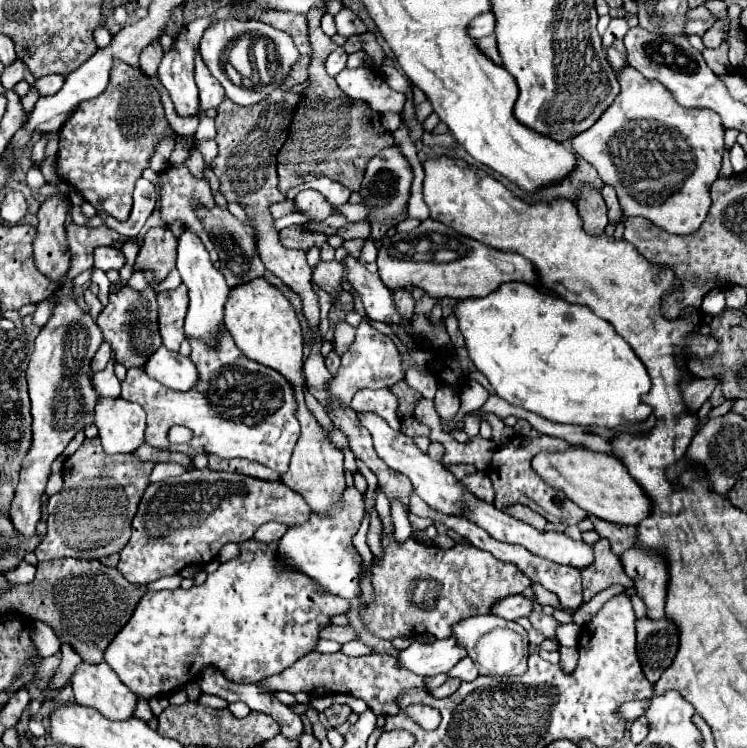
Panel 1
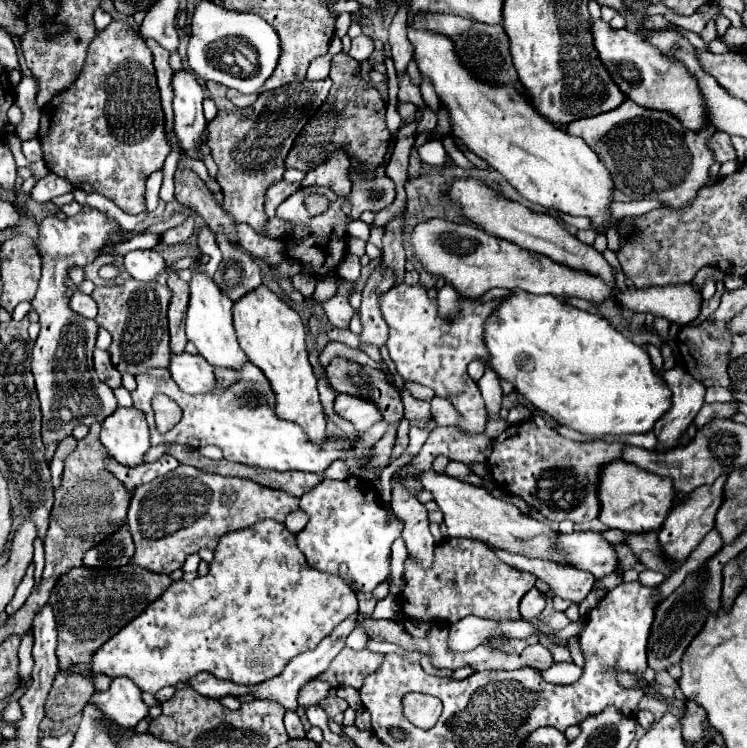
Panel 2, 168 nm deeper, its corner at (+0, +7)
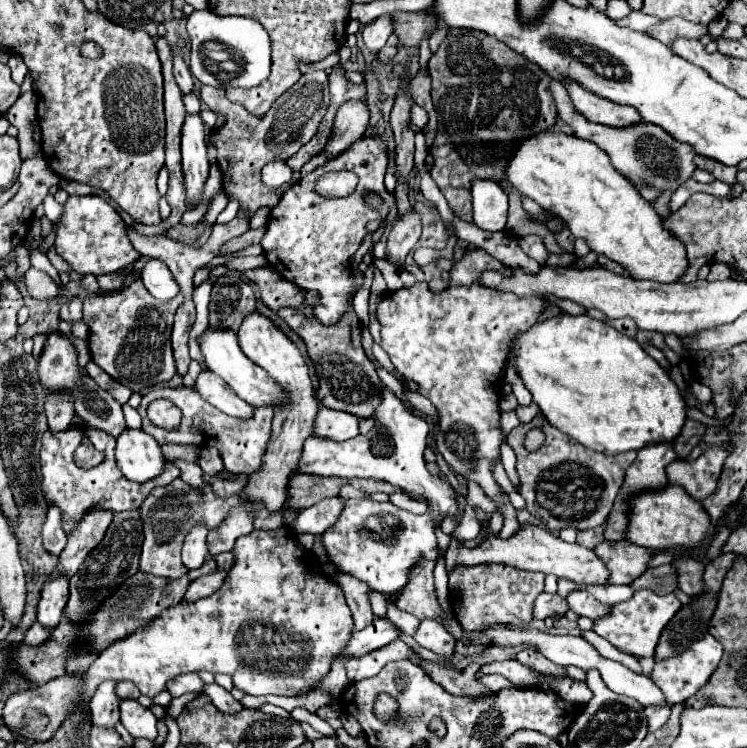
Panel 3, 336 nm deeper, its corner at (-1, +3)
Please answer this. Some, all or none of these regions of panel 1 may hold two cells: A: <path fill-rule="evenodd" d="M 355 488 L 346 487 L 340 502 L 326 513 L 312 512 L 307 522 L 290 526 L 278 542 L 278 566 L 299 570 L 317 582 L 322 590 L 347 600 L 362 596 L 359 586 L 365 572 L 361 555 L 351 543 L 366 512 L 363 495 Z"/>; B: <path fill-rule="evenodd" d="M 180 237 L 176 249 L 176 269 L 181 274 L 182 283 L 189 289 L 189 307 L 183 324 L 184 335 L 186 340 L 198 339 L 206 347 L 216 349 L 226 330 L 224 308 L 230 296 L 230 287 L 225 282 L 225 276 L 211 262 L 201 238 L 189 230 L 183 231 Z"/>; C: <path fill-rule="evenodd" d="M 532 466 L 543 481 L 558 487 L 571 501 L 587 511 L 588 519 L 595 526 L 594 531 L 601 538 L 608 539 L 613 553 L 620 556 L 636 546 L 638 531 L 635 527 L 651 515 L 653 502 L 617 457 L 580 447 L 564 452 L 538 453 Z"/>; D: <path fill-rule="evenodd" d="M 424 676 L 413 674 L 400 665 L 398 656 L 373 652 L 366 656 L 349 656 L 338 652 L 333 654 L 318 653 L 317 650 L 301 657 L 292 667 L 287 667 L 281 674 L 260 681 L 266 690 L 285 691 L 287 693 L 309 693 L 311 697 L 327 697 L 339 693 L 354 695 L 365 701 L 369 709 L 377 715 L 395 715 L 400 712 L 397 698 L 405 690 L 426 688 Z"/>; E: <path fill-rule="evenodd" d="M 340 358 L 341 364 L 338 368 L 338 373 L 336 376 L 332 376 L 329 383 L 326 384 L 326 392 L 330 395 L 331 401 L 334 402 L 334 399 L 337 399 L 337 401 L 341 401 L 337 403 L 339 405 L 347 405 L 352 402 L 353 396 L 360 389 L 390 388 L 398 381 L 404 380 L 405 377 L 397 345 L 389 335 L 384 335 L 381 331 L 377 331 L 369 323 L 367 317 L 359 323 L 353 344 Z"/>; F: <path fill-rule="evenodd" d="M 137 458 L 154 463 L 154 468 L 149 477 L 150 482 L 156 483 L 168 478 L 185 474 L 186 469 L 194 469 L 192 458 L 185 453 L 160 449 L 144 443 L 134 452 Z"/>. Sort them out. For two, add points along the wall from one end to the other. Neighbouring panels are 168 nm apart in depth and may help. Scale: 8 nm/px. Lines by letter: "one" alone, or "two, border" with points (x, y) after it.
A: one
B: one
C: two, border (590, 516), (596, 516), (614, 524), (632, 525), (634, 527)
D: one
E: one
F: two, border (154, 464), (161, 461), (172, 461), (187, 468)

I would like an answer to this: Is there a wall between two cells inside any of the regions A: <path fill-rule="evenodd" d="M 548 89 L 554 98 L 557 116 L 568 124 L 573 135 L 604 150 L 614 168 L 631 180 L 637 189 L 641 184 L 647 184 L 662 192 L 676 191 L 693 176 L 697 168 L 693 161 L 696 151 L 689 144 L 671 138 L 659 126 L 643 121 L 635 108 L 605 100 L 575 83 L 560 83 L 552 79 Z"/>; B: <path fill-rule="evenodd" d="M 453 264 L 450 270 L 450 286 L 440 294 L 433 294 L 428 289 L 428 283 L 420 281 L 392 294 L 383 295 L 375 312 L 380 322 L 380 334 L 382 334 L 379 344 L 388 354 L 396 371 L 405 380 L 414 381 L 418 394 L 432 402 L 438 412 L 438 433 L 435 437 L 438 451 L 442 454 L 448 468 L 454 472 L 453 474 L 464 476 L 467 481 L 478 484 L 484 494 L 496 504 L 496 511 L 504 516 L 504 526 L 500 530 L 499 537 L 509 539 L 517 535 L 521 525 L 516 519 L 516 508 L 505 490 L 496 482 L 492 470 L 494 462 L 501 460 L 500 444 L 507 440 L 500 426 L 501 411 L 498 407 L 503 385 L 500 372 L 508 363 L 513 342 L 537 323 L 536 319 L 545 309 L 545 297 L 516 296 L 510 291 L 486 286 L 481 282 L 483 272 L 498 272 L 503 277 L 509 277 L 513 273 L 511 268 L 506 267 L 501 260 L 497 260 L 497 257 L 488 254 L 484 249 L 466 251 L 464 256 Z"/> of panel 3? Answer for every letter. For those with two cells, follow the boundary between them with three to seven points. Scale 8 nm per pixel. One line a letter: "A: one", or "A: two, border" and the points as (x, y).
A: two, border (563, 83), (573, 106), (590, 121), (620, 129), (643, 121)
B: one

